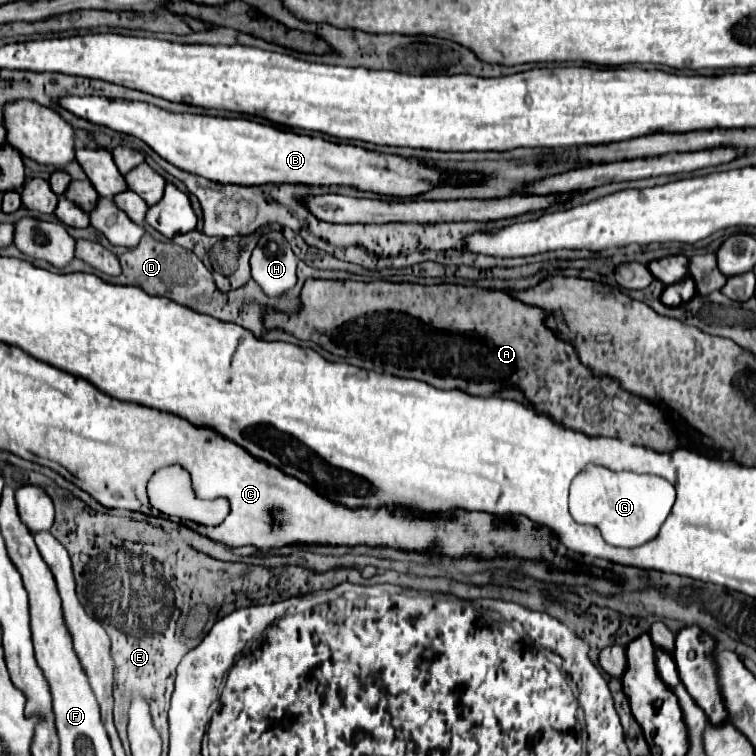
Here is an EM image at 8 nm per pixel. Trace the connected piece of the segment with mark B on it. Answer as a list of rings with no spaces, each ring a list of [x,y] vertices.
[[[61,96],[57,104],[83,120],[135,136],[149,144],[163,160],[171,162],[173,166],[221,184],[347,184],[363,192],[375,192],[383,196],[417,196],[431,190],[437,182],[449,178],[447,174],[441,174],[439,170],[429,168],[413,158],[407,160],[399,156],[369,152],[359,146],[301,136],[245,118],[175,114],[149,102],[105,96]]]

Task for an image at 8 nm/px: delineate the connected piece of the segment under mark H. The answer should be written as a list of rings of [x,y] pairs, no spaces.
[[[269,232],[259,238],[251,256],[251,276],[271,298],[281,298],[297,284],[299,258],[281,232]]]

